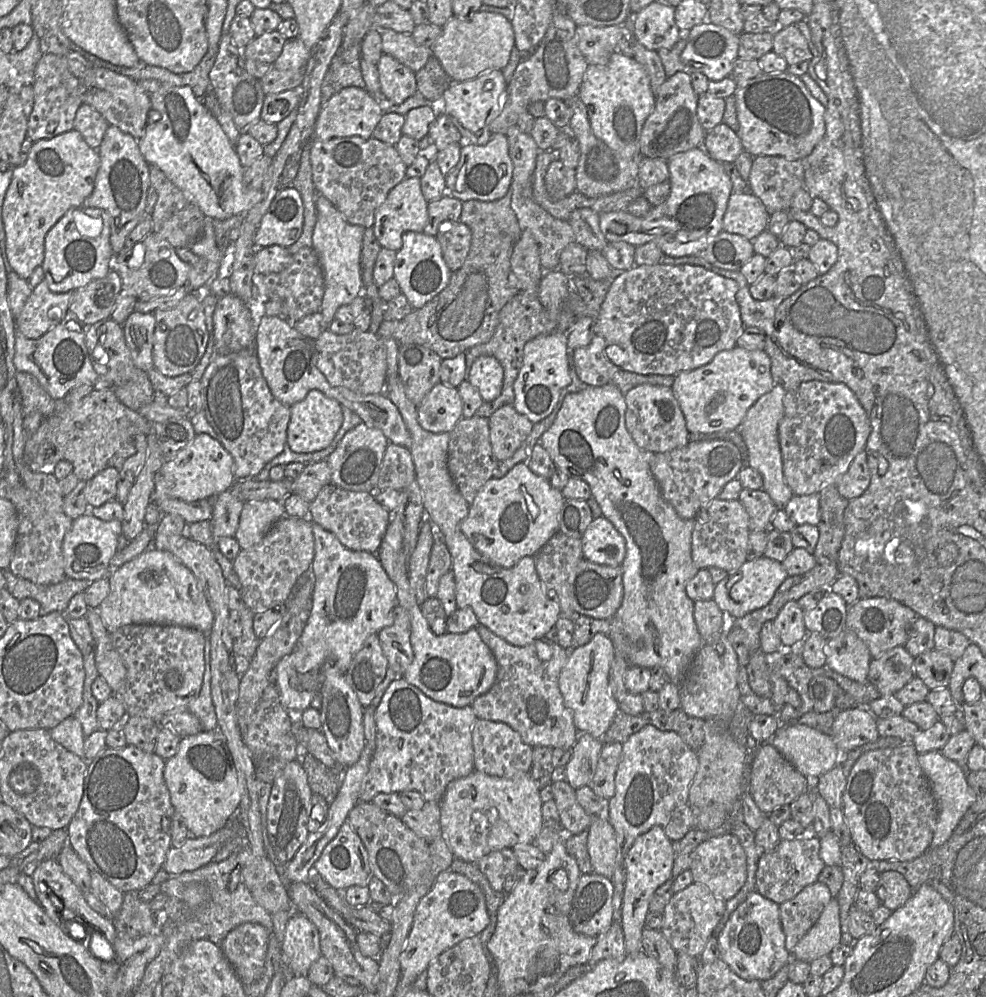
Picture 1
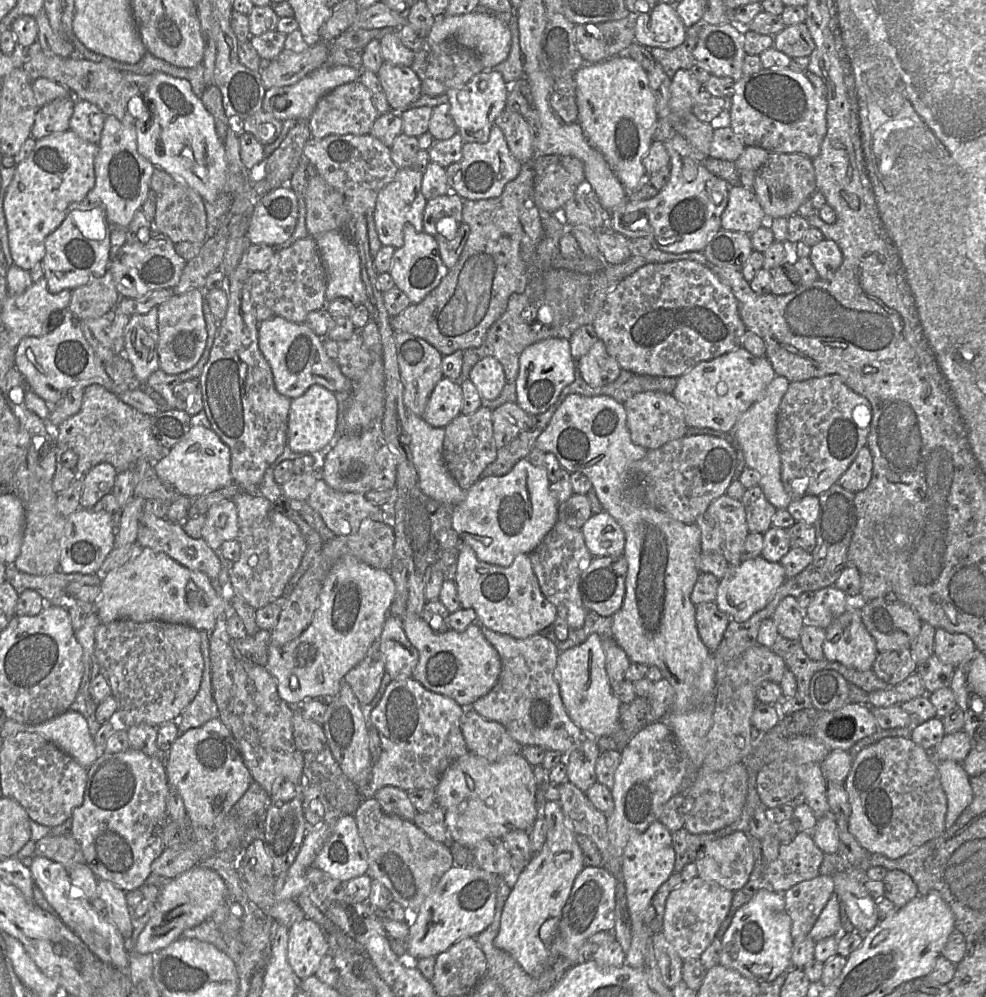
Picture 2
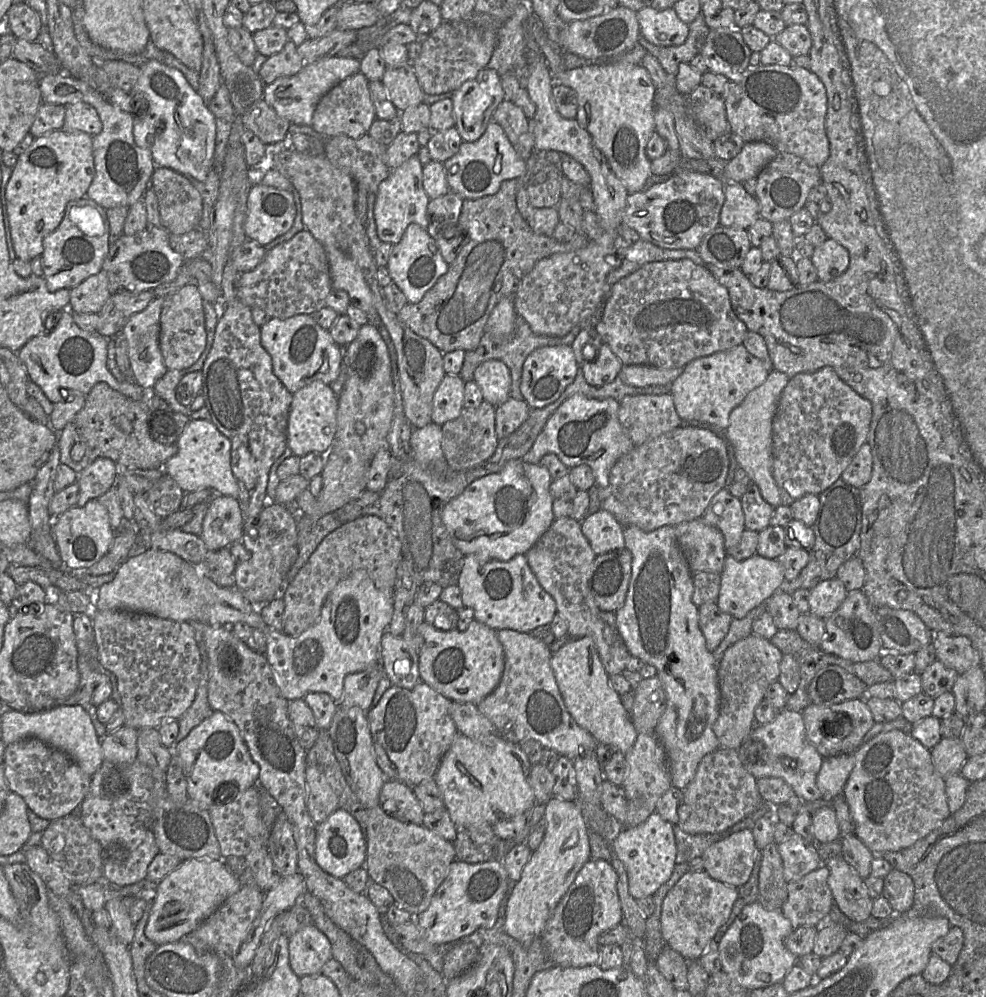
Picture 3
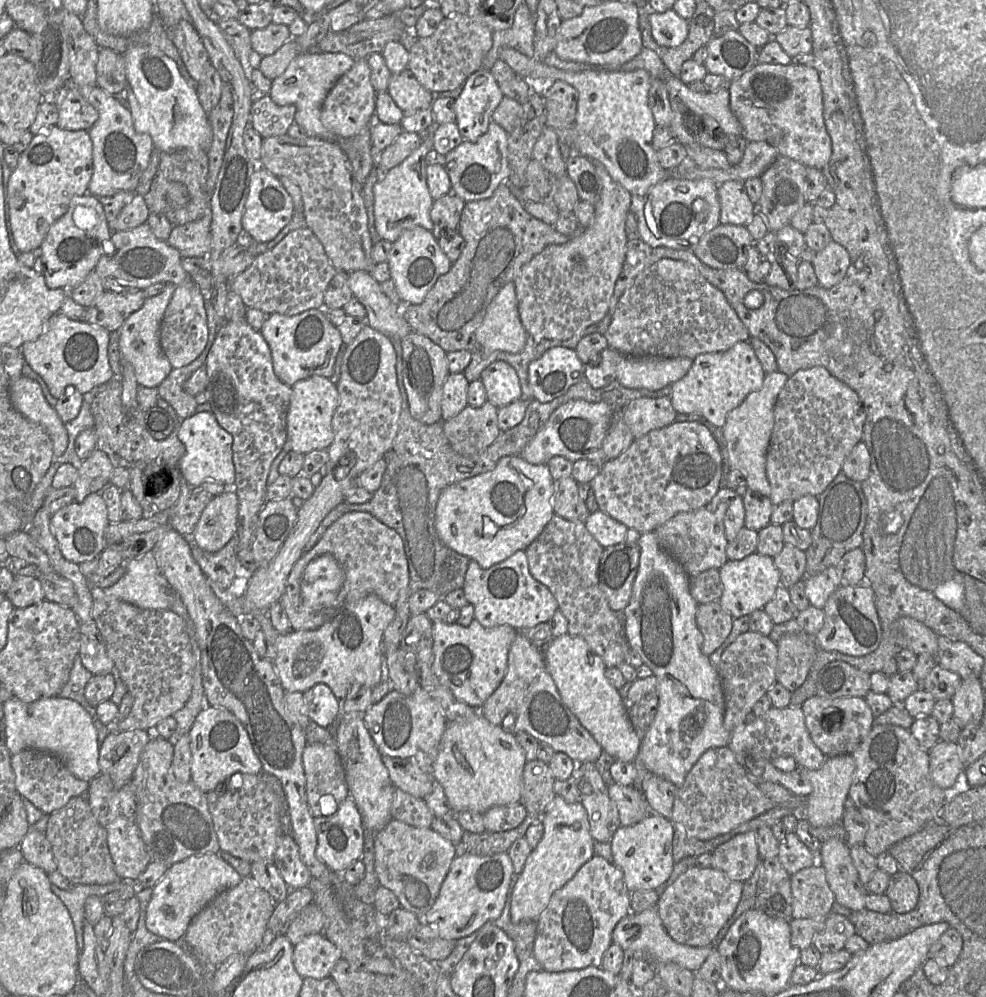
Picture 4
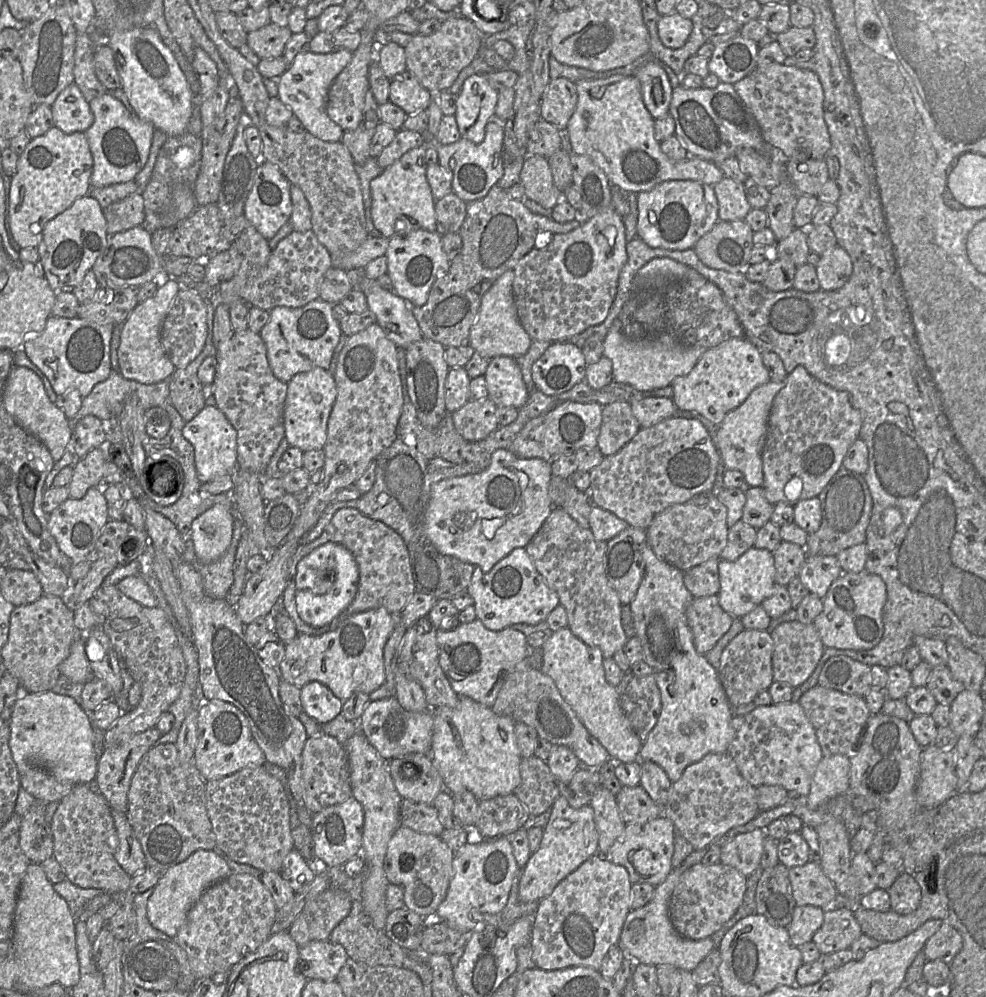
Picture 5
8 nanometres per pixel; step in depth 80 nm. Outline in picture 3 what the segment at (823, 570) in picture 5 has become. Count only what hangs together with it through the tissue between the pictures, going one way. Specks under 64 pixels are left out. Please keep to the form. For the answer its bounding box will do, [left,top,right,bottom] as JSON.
[809,577,847,620]

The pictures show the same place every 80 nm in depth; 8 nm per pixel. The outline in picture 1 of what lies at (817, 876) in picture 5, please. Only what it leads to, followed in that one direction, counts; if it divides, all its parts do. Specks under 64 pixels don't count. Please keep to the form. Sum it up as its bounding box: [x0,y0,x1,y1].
[779,881,831,953]

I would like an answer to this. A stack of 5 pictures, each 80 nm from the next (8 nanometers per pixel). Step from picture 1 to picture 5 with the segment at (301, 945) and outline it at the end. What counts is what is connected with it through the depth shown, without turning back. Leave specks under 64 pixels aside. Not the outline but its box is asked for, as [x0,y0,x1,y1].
[299,940,348,981]

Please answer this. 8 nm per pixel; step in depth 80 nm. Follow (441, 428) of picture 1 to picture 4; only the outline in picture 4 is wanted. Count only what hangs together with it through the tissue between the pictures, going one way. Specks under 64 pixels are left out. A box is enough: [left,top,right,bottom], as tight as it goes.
[441,372,469,421]

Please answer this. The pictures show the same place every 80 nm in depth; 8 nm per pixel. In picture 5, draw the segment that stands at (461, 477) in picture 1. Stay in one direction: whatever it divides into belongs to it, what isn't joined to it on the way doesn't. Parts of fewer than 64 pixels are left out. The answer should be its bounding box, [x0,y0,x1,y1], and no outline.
[451,398,499,442]

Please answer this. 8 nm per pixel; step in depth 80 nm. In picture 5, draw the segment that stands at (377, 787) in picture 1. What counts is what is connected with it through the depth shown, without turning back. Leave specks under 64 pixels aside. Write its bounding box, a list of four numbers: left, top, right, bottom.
[359,696,433,760]

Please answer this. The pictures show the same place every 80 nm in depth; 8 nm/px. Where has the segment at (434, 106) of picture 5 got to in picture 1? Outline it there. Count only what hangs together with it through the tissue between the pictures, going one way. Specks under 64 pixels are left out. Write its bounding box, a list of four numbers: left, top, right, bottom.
[373,177,427,252]

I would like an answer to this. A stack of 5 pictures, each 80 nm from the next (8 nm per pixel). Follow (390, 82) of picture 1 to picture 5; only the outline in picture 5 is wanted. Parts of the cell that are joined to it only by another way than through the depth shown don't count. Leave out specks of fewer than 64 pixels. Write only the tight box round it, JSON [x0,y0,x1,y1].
[389,70,434,115]

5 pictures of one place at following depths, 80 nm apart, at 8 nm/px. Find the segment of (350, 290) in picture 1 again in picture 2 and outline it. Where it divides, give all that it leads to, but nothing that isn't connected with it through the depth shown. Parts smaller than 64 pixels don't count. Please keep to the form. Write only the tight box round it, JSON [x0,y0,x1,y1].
[312,231,367,306]

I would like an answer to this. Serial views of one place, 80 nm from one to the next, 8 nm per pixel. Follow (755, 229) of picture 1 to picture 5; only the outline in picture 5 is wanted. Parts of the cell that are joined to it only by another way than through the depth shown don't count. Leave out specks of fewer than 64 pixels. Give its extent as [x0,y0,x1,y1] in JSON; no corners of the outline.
[713,177,752,221]

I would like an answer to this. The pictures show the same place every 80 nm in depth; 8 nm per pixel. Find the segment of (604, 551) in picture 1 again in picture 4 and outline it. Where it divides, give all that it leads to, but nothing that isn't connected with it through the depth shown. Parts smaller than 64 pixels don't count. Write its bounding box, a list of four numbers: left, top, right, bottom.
[584,509,628,549]

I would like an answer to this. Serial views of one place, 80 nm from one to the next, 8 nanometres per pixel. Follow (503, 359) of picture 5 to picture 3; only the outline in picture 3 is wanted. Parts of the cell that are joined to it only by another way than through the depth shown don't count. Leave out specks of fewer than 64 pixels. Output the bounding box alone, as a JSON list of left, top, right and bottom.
[473,359,511,406]

